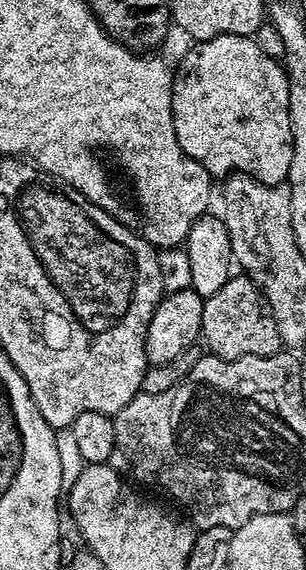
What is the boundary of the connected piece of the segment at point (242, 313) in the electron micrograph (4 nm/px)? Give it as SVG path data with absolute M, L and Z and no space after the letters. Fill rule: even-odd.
M230 275L226 284L204 301L201 336L203 344L205 340L204 347L212 355L224 360L238 360L244 356L273 356L282 351L279 326L271 306L265 301L264 292L248 276Z

